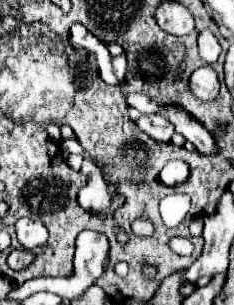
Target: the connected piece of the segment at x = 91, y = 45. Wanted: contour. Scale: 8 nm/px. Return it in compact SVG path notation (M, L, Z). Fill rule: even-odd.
M74 23L70 28L70 44L77 50L85 49L92 54L100 67L100 77L106 83L118 83L118 79L112 73L110 65L110 53L106 45L102 43L94 34L86 29L81 23Z

